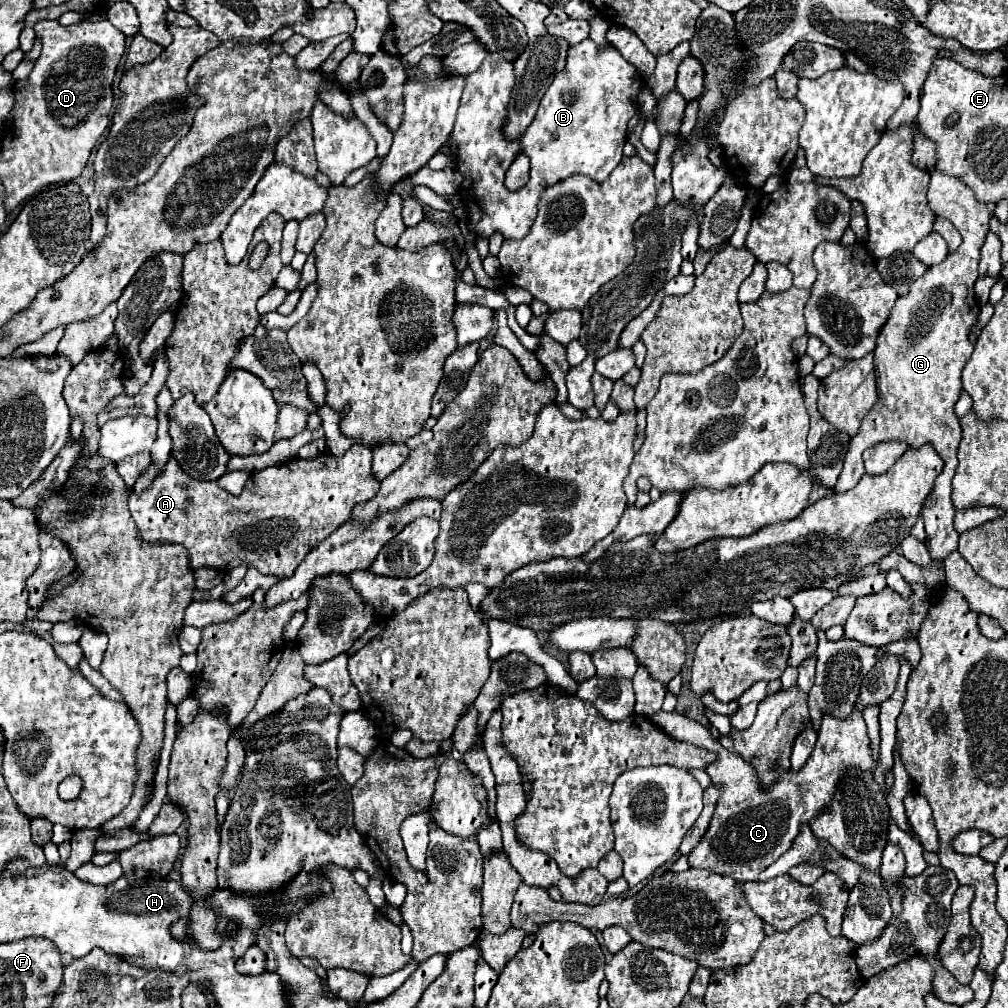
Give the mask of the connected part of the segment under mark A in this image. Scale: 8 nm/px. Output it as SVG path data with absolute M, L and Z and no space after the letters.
M354 444L344 456L320 454L320 458L314 460L292 460L282 466L254 472L248 478L242 494L232 496L216 482L200 482L190 478L182 472L174 456L170 456L160 474L142 494L130 494L128 506L134 522L138 524L142 540L182 544L190 552L194 570L208 566L220 572L230 572L232 568L246 564L266 576L290 578L290 574L294 574L296 566L314 546L318 546L324 538L328 538L334 530L350 520L354 506L368 502L378 494L380 482L370 474L370 466L372 450L368 446Z

